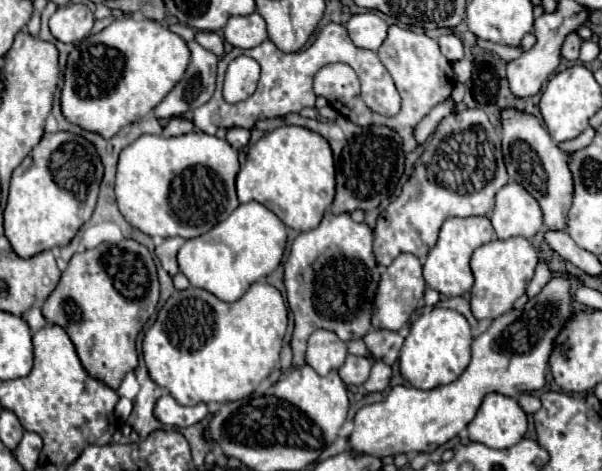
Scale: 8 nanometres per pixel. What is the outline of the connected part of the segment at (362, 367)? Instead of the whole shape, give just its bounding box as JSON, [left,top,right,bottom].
[339,354,373,386]

